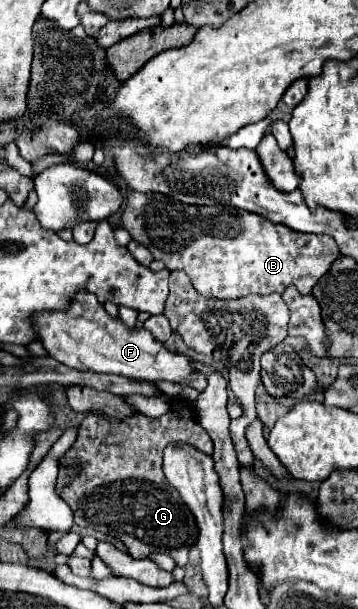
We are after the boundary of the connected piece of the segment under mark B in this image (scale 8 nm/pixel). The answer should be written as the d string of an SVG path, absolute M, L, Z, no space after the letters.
M127 193L127 203L123 211L123 227L129 235L143 243L151 253L153 259L165 263L167 269L181 269L189 275L193 287L205 297L219 297L219 299L235 299L247 297L251 293L269 295L269 293L283 293L285 287L295 285L299 293L309 295L313 285L329 271L331 263L339 257L339 247L333 237L329 235L309 235L287 229L285 225L273 225L271 221L259 217L257 213L233 209L233 207L201 207L201 205L185 205L175 201L167 195L157 193Z

